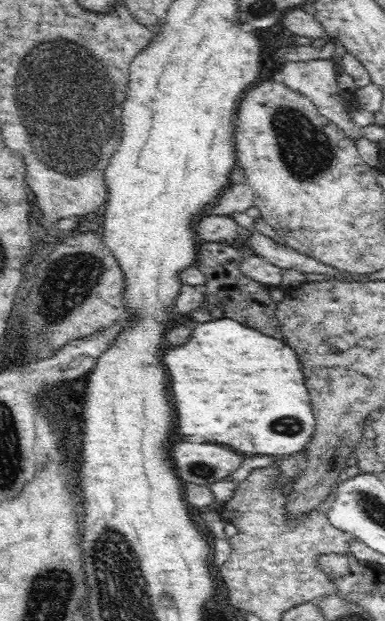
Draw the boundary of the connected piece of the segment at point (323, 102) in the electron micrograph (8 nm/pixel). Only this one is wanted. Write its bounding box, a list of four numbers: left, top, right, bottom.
[282,59,359,134]

